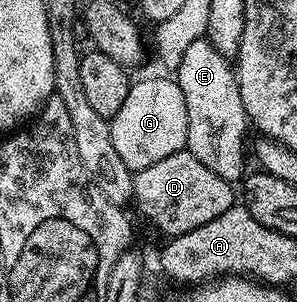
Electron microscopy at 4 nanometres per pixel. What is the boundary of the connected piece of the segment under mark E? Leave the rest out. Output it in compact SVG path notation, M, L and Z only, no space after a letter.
M203 36L193 41L184 52L184 60L180 60L176 71L176 80L180 84L180 92L184 92L184 104L188 108L186 149L196 156L196 160L200 160L200 164L216 172L216 176L231 184L241 183L248 170L246 154L242 151L248 119L240 100L240 88L231 59L225 58Z

